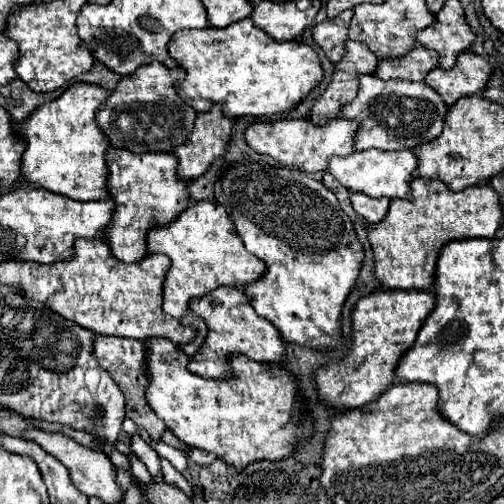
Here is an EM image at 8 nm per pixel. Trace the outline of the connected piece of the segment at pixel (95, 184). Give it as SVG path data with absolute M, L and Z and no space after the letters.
M77 82L71 84L57 100L43 104L29 116L29 120L21 122L17 138L25 144L25 152L21 158L21 178L37 188L45 188L55 194L65 194L73 200L105 200L105 180L107 180L107 164L105 164L105 148L107 140L101 128L95 122L95 112L99 104L109 96L109 90Z

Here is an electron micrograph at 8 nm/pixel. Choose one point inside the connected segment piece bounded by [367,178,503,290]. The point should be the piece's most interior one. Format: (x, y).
(406, 244)

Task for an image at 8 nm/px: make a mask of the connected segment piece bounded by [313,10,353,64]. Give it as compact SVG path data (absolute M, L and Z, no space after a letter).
M345 10L339 16L313 26L313 40L325 52L325 56L335 64L343 56L343 46L347 42L347 28L353 10Z

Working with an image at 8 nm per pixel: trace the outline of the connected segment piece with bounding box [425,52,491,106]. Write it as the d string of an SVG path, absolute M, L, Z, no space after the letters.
M461 52L457 56L457 68L443 70L435 68L425 76L425 82L451 106L455 100L463 96L473 96L483 92L491 74L491 66L485 58L473 52Z

